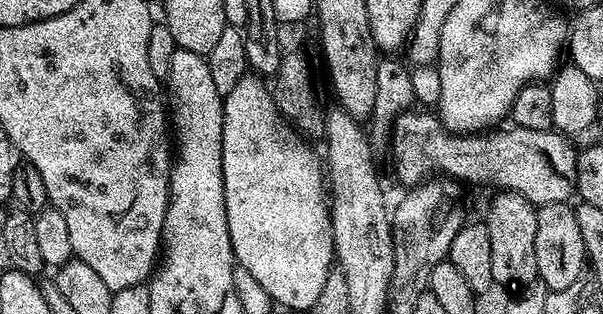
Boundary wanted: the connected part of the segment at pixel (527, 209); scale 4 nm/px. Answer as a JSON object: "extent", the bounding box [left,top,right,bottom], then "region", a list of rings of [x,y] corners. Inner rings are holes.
{"extent":[486,191,538,291],"region":[[[500,191],[488,205],[486,224],[490,231],[490,267],[492,279],[504,289],[520,291],[524,286],[537,280],[534,259],[534,238],[538,232],[537,206],[522,195]]]}

